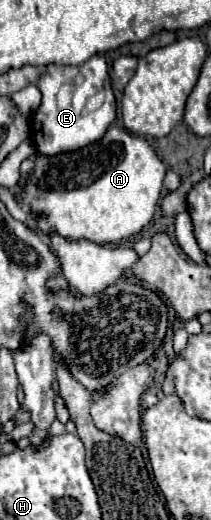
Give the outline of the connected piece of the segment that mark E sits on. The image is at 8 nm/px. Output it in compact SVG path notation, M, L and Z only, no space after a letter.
M98 56L90 58L80 66L56 66L56 64L46 66L46 70L38 80L42 102L32 116L34 120L30 122L30 138L36 146L36 152L42 156L58 156L98 142L116 118L116 104L114 100L104 100L102 106L88 108L88 102L94 96L106 92L108 86L110 86L108 64L104 58Z

